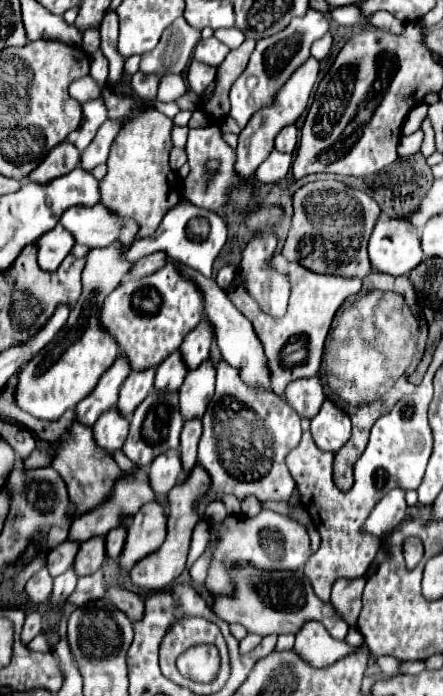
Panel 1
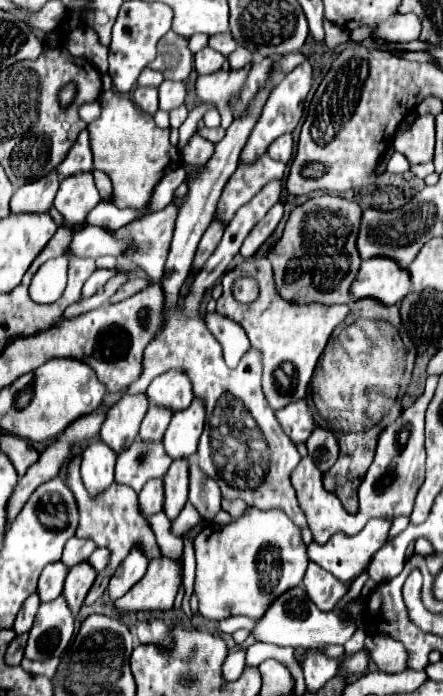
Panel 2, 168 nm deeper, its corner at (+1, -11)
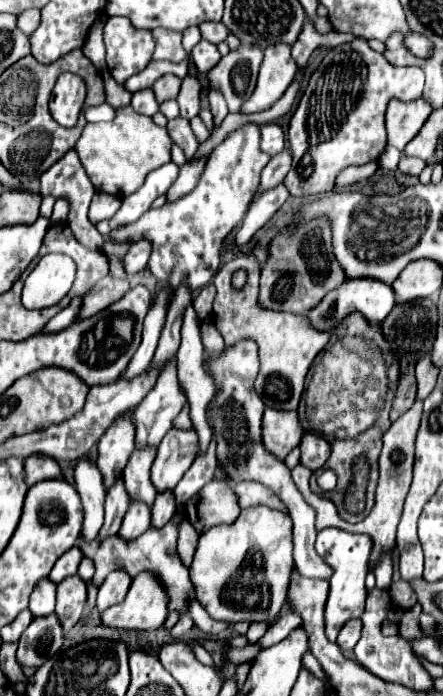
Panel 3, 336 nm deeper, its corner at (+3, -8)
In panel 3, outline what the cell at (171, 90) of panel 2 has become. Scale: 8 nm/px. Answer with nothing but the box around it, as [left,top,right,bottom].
[152,75,180,103]

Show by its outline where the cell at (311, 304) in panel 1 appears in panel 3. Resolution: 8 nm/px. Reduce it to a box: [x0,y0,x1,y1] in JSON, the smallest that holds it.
[214,255,330,411]

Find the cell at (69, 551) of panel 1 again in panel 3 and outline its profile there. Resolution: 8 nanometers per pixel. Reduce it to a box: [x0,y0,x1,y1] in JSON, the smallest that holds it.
[28,579,56,617]

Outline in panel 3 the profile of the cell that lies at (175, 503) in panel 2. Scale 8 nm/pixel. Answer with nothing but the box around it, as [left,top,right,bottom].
[150,493,176,529]

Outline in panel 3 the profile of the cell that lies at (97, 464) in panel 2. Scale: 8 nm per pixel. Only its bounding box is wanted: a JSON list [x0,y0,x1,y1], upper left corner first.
[76,459,104,541]

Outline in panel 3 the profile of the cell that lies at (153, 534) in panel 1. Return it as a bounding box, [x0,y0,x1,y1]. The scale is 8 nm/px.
[96,569,132,613]

